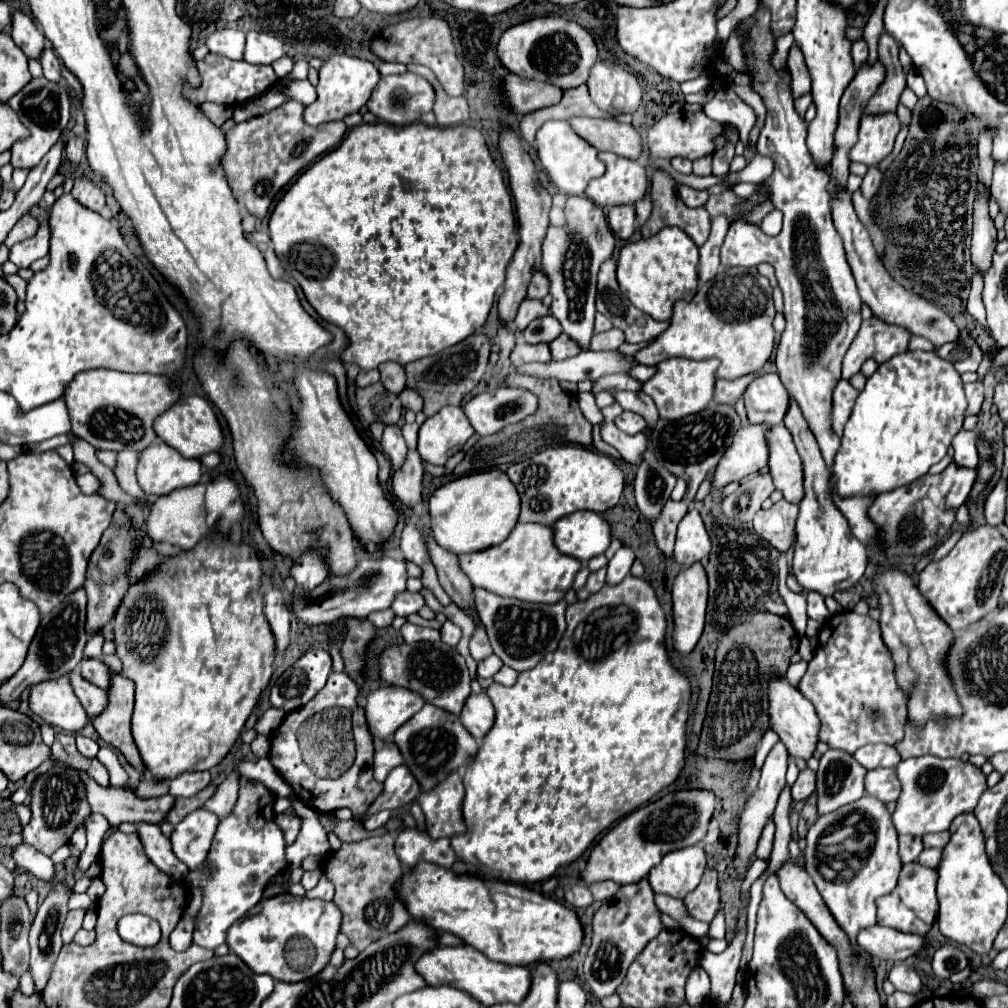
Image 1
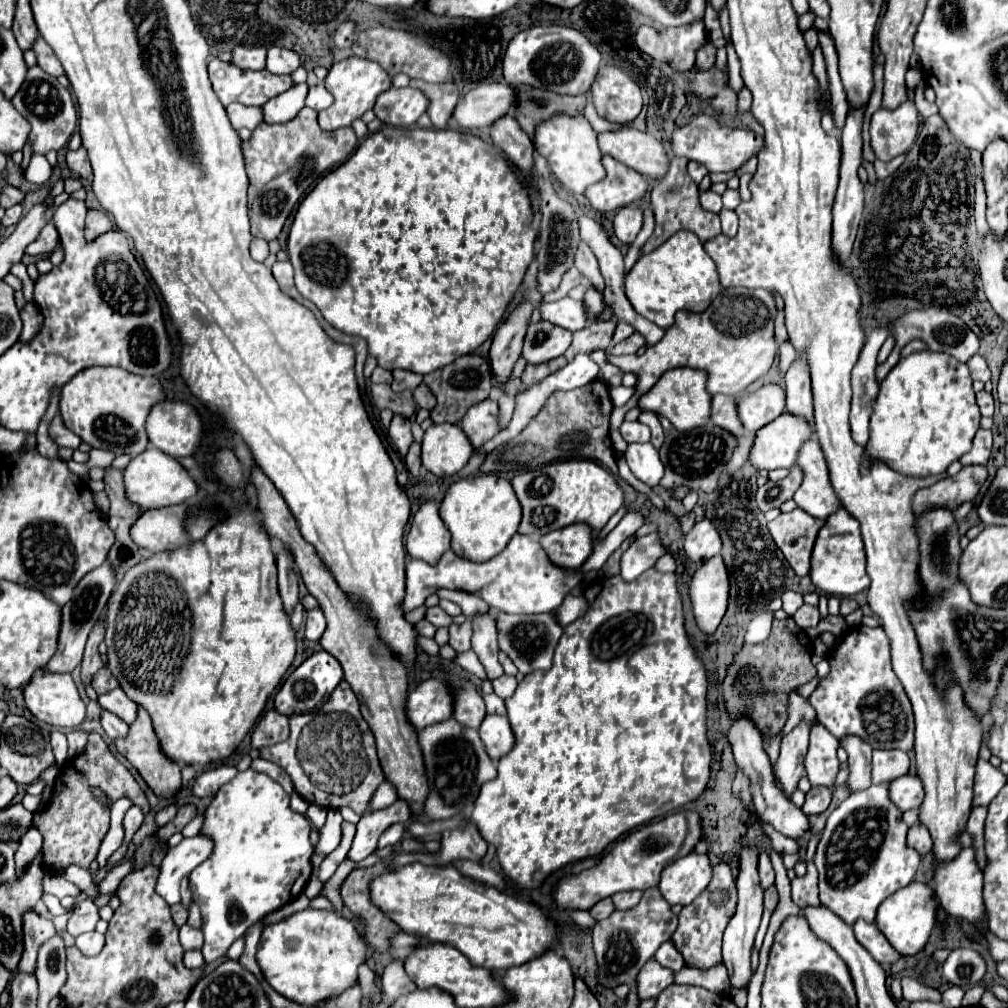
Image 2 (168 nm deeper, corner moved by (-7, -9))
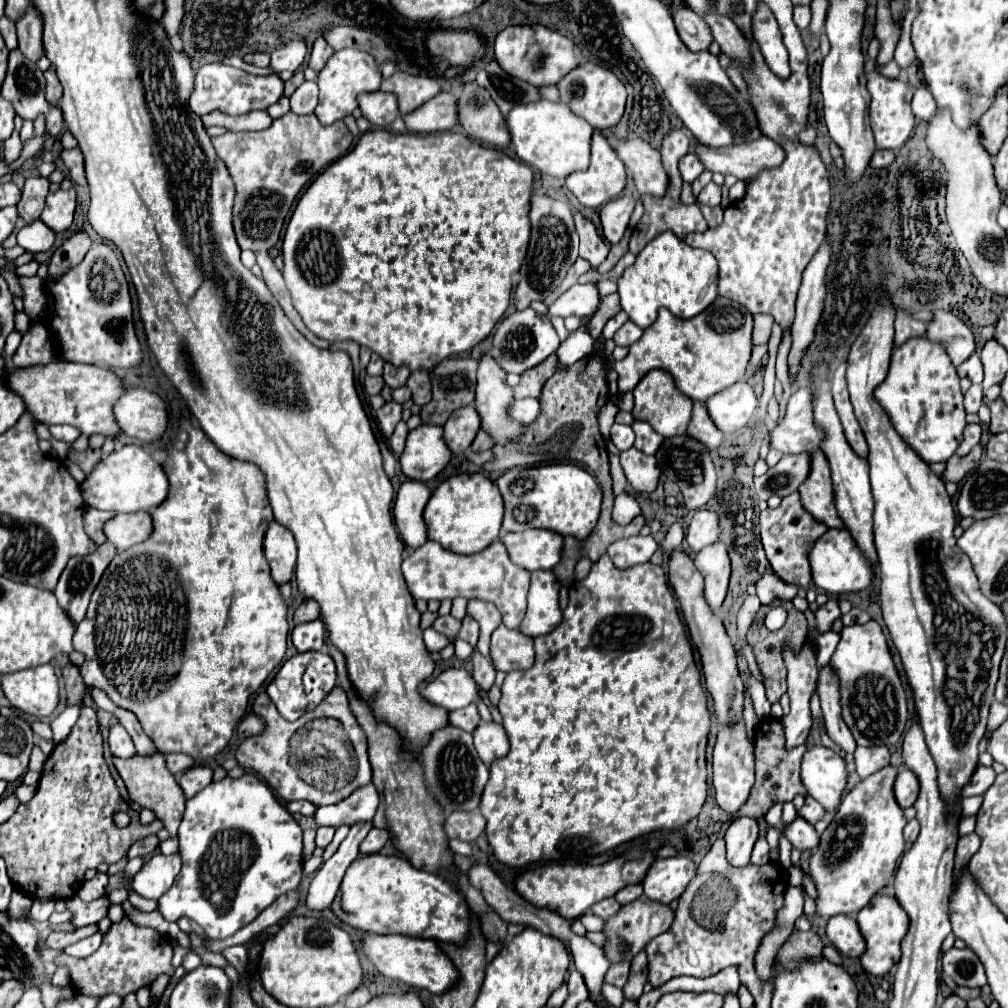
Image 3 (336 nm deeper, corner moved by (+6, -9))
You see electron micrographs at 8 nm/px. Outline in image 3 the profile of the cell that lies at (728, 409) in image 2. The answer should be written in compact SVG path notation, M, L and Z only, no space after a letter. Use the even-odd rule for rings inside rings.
M694 403L694 411L692 411L692 419L690 419L690 425L688 425L688 437L700 441L704 447L708 449L716 449L720 447L722 443L722 433L720 429L716 429L716 425L712 423L710 415L706 413L706 407L704 403Z

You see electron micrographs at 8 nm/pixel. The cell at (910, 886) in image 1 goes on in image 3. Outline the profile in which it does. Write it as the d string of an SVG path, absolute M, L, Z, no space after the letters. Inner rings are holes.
M876 893L876 897L872 897L872 901L860 909L858 913L858 925L862 931L862 937L866 941L866 951L860 957L860 963L864 967L866 973L870 975L886 975L900 959L900 941L904 939L906 931L908 931L908 915L904 913L904 909L900 907L900 903L896 901L894 895L888 893Z

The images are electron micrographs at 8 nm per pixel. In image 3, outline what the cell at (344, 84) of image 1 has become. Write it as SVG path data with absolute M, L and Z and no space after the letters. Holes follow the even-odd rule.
M358 49L336 51L328 59L326 67L318 73L320 103L316 107L316 117L320 119L322 125L330 125L334 121L344 119L346 115L350 115L358 107L356 97L360 93L366 93L366 91L378 91L380 89L380 81L382 81L380 67L376 65L374 57L368 51L358 51Z

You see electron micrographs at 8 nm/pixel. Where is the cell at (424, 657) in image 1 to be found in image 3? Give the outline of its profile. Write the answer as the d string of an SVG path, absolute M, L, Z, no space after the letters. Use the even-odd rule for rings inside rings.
M470 703L462 711L452 711L450 713L450 723L454 727L460 727L460 729L472 733L480 723L480 715L478 715L478 709L476 709L476 703Z

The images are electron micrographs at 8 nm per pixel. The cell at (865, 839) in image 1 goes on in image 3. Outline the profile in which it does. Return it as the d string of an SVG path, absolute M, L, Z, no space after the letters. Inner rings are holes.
M888 765L862 779L844 797L838 813L822 833L820 847L810 859L808 869L820 893L816 901L820 917L830 919L834 915L854 915L890 883L890 877L894 875L898 859L904 851L902 829L908 823L892 793L896 773L900 773L900 769Z

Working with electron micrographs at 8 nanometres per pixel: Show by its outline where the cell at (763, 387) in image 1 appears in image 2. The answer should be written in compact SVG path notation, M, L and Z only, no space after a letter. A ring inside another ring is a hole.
M767 383L755 393L743 393L737 409L743 427L759 431L785 411L785 389L779 383Z

